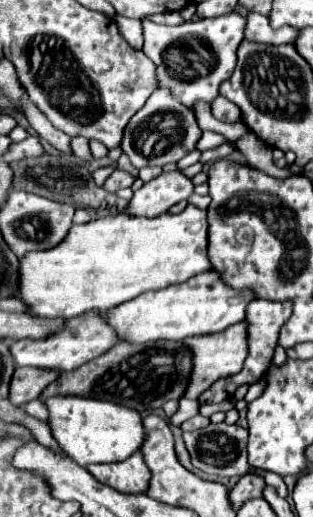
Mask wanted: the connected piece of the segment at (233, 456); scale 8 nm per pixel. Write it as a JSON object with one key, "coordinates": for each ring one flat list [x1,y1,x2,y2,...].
{"coordinates":[[226,422,222,424,210,424,202,430,194,430,194,432,184,432,182,434,184,438,184,444,186,444,186,450,190,452,190,458,192,458,192,466,206,472,206,474,214,474,214,476,244,476,244,474,258,474,264,478,266,484,270,486,276,486,276,490,280,492,282,498,288,496,288,488,282,480,282,476,278,474,272,474,272,472,260,472,260,470,254,470,250,468,248,464,248,458,246,458,246,442,248,442,248,430,240,428,240,426,228,426]]}

